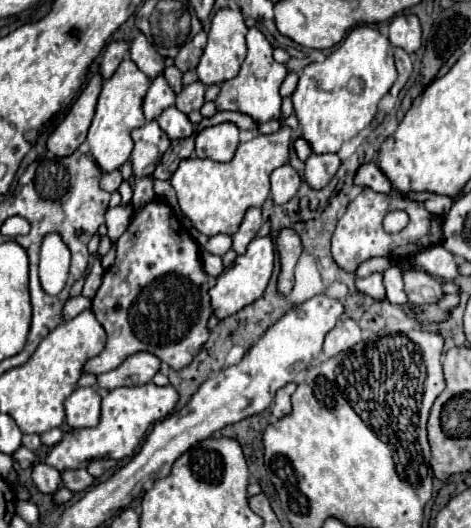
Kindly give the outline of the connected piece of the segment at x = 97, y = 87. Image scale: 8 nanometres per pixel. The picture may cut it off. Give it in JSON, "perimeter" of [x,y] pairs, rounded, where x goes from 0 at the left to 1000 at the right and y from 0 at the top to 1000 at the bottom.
{"perimeter":[[[197,140],[172,182],[159,189],[151,201],[146,216],[138,227],[117,242],[117,250],[100,261],[100,284],[125,299],[155,292],[185,258],[185,246],[193,239],[197,216],[202,216],[202,197],[214,174],[214,140]]]}

